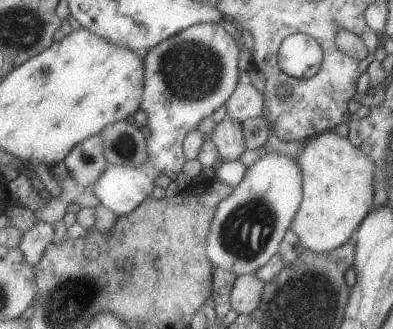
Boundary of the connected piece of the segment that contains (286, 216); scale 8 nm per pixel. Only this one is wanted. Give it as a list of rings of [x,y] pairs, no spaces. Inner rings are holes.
[[[271,153],[251,164],[246,166],[243,180],[215,207],[204,246],[204,255],[213,268],[227,269],[236,275],[253,274],[277,252],[302,199],[301,175],[296,159]]]

